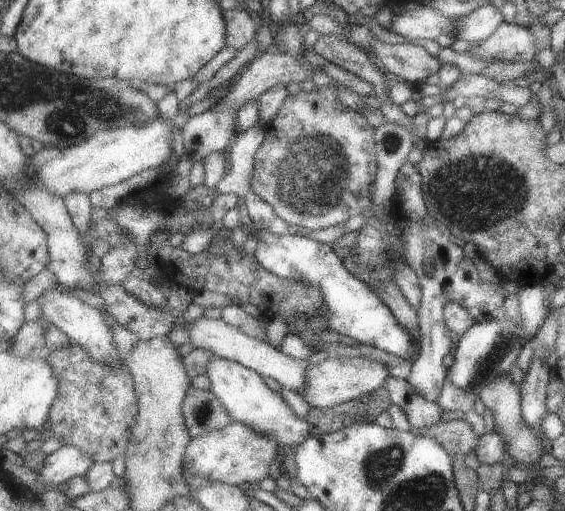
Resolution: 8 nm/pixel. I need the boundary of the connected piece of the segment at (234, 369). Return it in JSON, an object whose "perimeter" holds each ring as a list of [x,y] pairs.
{"perimeter":[[[218,357],[211,362],[206,375],[212,383],[210,389],[223,401],[234,422],[249,425],[257,432],[275,438],[282,448],[297,448],[312,437],[312,424],[306,418],[300,417],[274,384],[255,369]]]}

